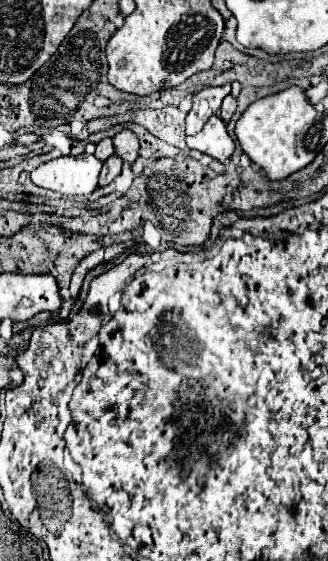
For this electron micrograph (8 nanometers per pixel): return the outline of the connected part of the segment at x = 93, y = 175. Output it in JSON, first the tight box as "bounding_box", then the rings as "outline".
{"bounding_box":[31,155,103,197],"outline":[[[67,155],[39,165],[31,173],[31,181],[37,187],[61,193],[63,197],[79,197],[97,189],[101,167],[103,163],[95,155]]]}

